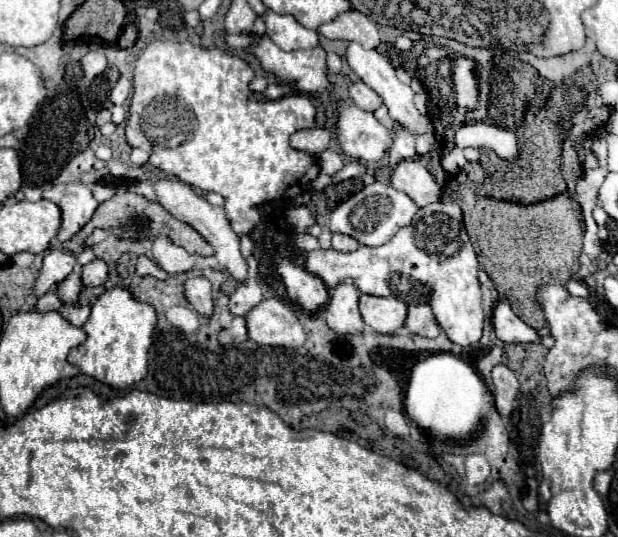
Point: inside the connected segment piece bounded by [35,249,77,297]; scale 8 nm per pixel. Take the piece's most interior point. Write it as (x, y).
(57, 264)

